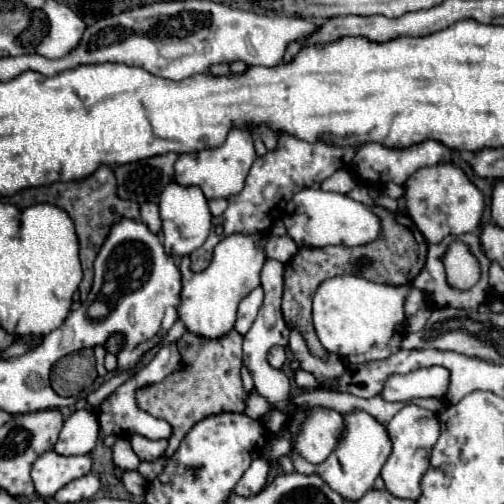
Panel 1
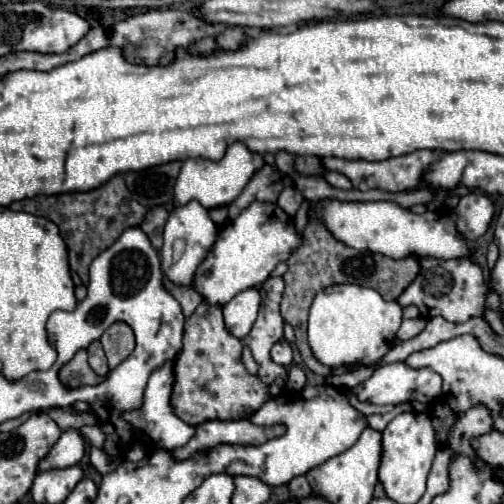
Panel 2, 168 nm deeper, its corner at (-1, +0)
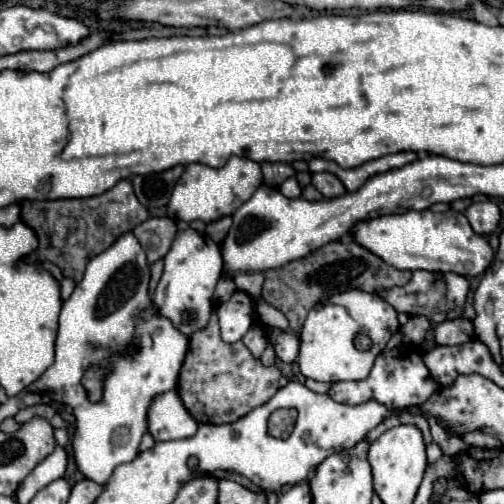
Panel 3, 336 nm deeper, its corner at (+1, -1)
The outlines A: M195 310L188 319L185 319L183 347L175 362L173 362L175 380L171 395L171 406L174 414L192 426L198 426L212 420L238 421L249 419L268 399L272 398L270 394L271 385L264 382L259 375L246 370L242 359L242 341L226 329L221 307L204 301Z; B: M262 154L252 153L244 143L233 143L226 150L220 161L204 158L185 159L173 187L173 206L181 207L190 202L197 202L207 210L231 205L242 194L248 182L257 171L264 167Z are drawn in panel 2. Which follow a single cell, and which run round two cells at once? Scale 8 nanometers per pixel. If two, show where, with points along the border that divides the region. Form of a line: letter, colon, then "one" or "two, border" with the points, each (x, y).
A: one
B: one

